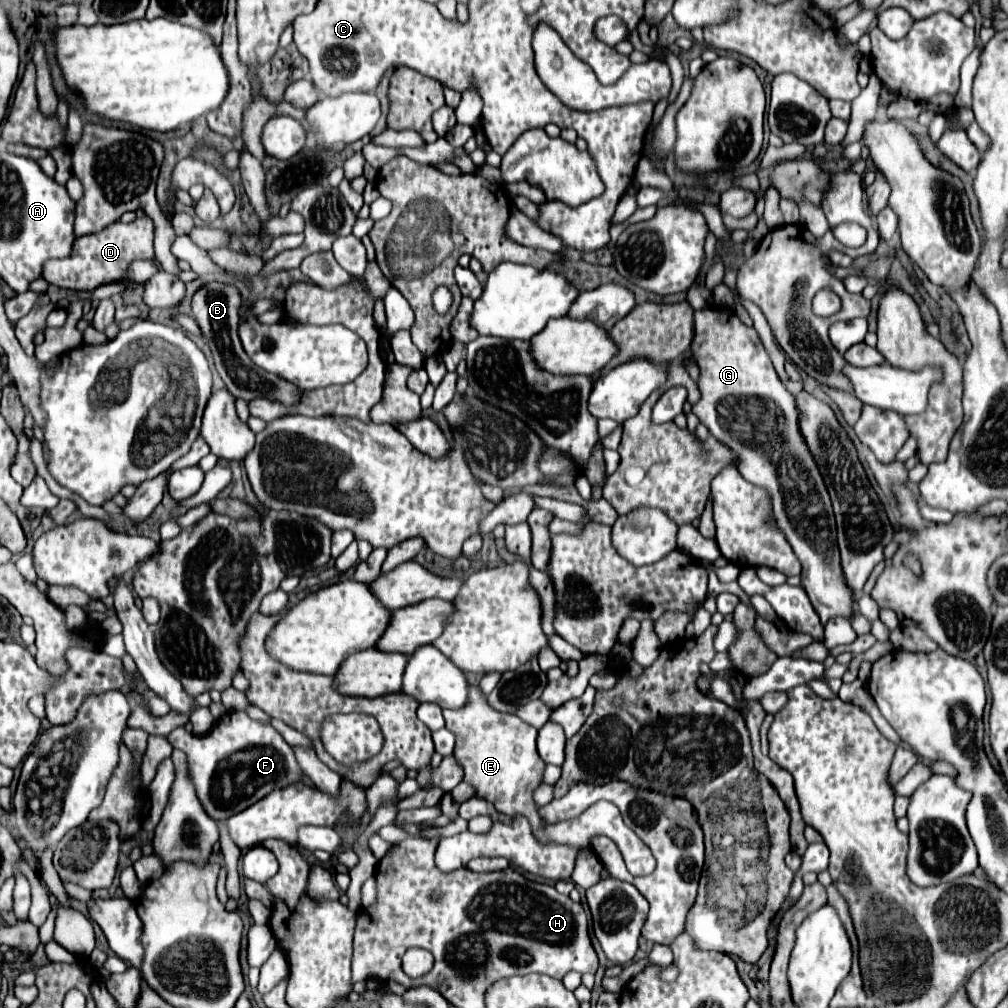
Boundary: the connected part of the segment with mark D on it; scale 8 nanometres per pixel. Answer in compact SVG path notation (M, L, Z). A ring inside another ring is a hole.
M142 215L132 223L116 221L98 233L76 237L72 253L66 259L50 259L44 263L42 277L56 287L72 291L94 291L96 287L106 283L126 281L126 289L120 295L126 305L138 305L142 303L144 283L128 279L128 267L136 259L152 259L154 255L152 243L154 243L154 223L148 215Z

